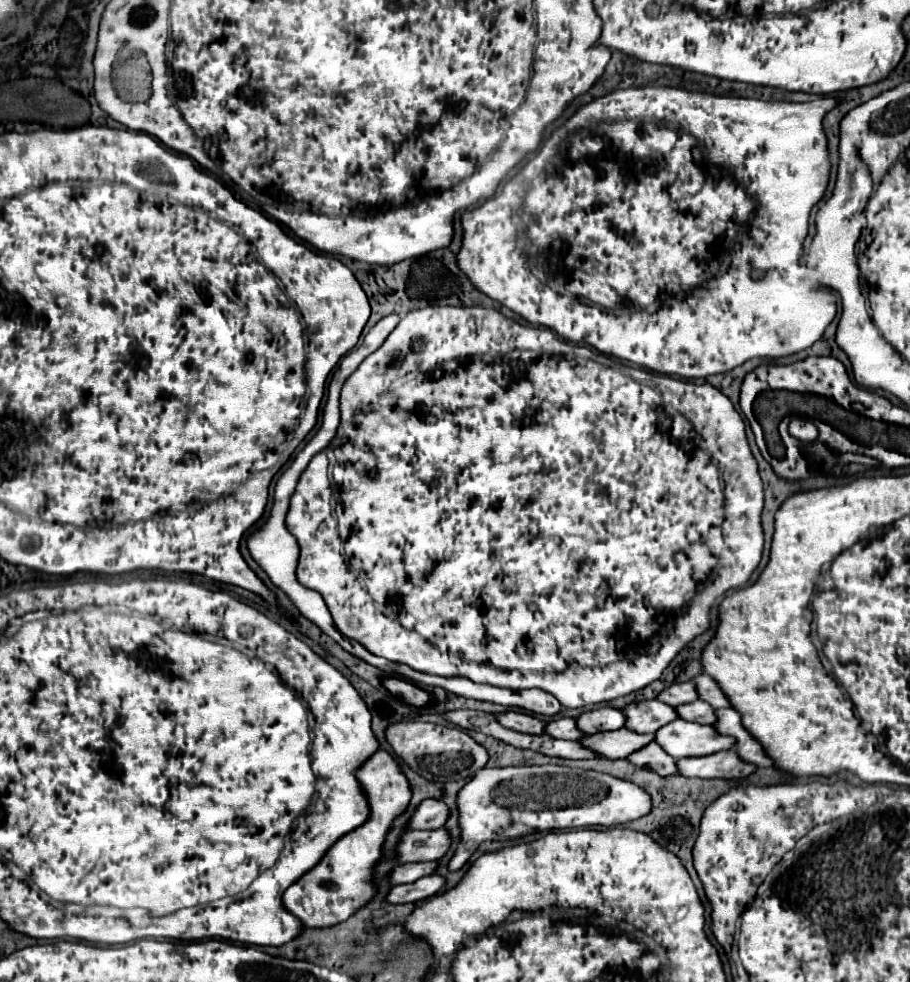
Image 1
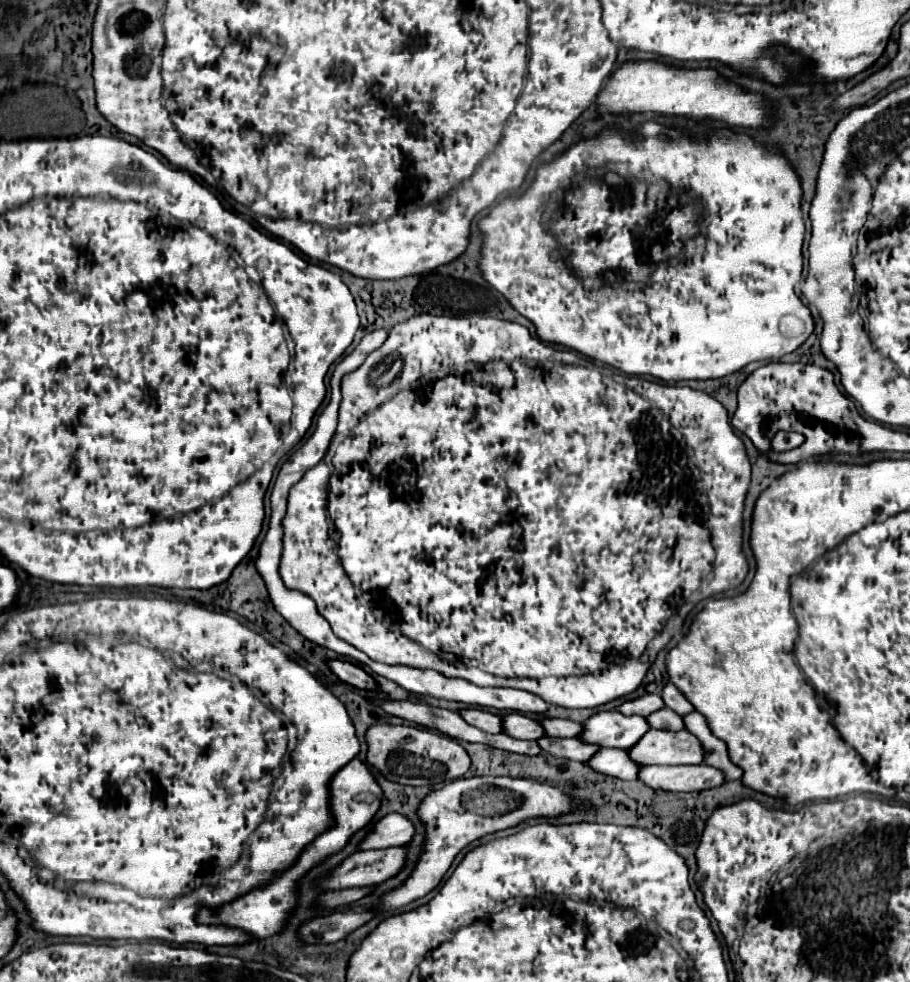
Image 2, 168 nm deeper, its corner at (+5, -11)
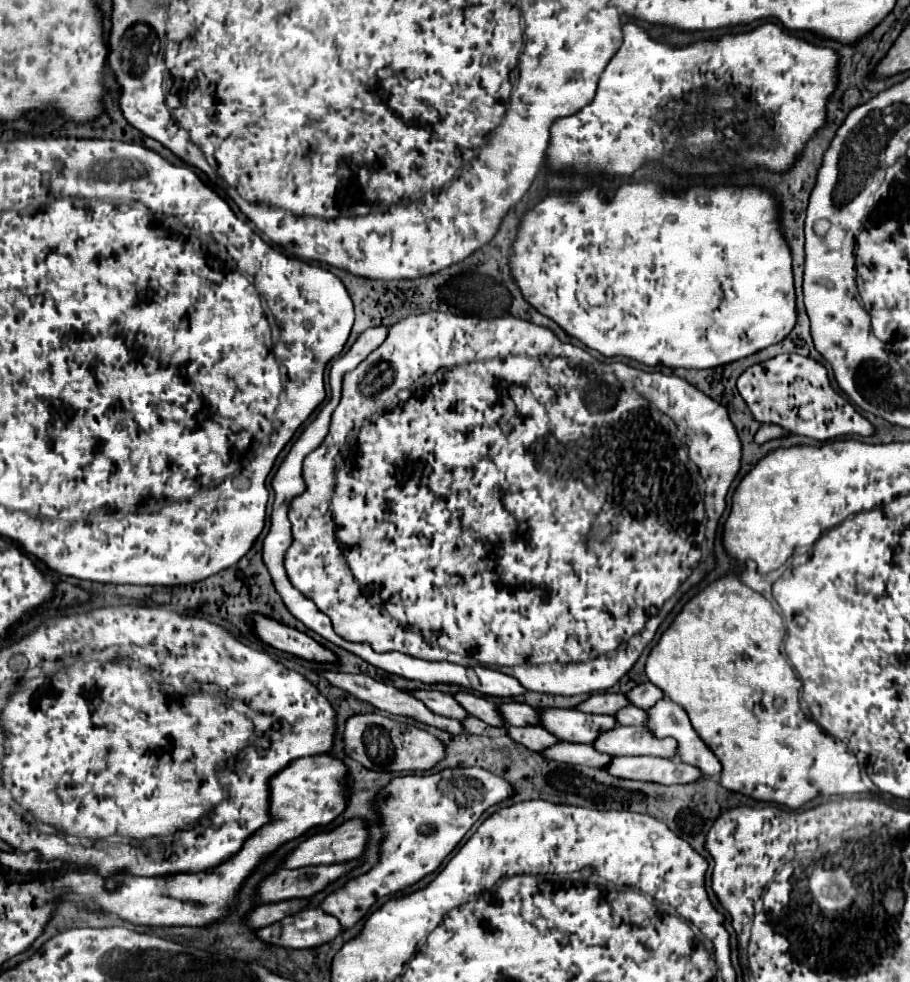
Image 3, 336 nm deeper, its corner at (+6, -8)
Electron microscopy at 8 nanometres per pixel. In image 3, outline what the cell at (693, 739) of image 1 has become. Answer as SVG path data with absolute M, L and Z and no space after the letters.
M614 727L600 733L592 747L606 755L654 755L674 757L676 741L672 737L658 739L644 727Z

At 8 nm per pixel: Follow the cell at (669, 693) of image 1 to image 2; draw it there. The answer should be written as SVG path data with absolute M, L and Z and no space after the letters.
M649 694L649 696L637 698L631 702L623 702L621 706L617 706L617 710L623 714L639 714L639 716L649 716L661 708L665 708L665 702L659 694Z

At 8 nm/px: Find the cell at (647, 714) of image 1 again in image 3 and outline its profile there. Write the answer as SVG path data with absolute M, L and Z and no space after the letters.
M542 707L538 709L540 727L552 733L558 741L570 743L592 743L596 733L604 729L612 729L616 719L612 715L588 715L576 709L556 709L556 707Z

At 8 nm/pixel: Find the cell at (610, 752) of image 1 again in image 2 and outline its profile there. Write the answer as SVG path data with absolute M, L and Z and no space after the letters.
M545 736L537 742L543 748L543 752L547 752L551 756L563 756L563 758L577 760L583 764L587 764L601 750L601 746L587 744L579 738L549 738L549 736Z

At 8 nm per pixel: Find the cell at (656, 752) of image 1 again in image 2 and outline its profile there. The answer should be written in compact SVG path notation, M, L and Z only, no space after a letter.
M601 748L599 756L589 760L589 766L601 774L615 776L619 780L637 780L641 764L629 756L629 750Z

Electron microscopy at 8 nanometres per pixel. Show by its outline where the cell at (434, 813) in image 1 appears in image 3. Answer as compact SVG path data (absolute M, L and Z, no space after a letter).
M362 819L344 821L332 831L320 831L292 849L280 863L282 869L304 865L332 865L356 859L366 845L366 823Z

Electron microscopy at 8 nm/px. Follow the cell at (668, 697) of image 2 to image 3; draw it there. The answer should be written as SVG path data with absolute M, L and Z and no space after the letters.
M642 681L640 685L632 687L628 693L624 693L626 699L630 701L630 705L636 705L636 707L642 707L642 709L648 709L652 707L658 699L662 699L664 695L660 693L660 689L656 689L656 685L652 685L650 681Z

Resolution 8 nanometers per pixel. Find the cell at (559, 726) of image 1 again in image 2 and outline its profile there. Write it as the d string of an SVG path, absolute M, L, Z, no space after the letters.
M507 714L503 716L505 720L505 734L519 738L519 740L539 740L545 736L545 730L539 720L533 720L525 714Z

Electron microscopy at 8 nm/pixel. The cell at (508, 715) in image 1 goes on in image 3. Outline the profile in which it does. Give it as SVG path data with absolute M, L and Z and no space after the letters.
M412 689L408 691L410 695L414 695L416 699L420 699L432 713L436 715L444 715L444 717L452 717L462 721L464 717L468 717L468 713L464 713L464 709L460 709L460 705L456 705L452 695L440 693L440 691L426 691L426 689Z

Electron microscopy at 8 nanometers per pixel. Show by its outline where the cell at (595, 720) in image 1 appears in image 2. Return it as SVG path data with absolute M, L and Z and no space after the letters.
M545 718L541 724L543 724L547 736L553 736L553 738L575 738L575 736L583 734L583 724L573 722L573 720Z

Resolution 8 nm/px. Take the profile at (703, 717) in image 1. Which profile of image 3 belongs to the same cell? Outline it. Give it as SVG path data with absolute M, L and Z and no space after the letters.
M628 705L628 709L620 709L614 713L618 725L644 725L644 709L636 709Z

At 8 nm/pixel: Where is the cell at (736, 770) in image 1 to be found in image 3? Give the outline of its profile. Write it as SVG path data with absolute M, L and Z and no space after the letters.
M612 757L612 761L604 767L606 773L622 779L650 777L654 783L674 785L674 783L692 783L702 773L684 763L676 763L670 759L658 757Z

